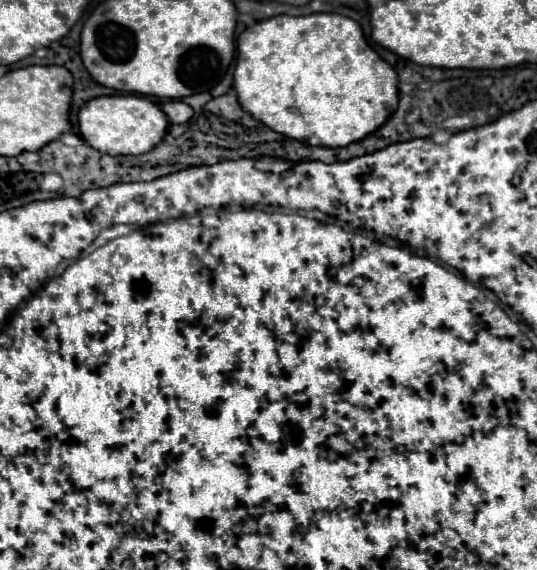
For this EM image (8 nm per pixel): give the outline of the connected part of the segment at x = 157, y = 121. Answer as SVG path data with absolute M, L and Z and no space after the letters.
M108 95L94 97L78 111L78 129L82 139L108 155L142 155L162 141L168 129L168 117L150 99L138 95Z

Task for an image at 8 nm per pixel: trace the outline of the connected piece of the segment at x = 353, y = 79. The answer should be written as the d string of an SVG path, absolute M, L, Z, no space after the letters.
M312 13L304 17L276 15L246 27L236 41L238 57L234 89L246 113L276 133L320 147L346 147L374 133L398 107L396 71L366 43L360 25L338 13Z

